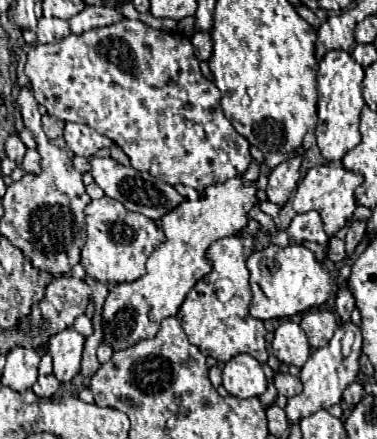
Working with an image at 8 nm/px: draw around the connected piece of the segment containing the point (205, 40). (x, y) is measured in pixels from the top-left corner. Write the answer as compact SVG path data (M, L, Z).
M195 32L195 36L191 40L193 40L193 46L195 46L197 60L209 60L209 56L213 52L211 34L209 32Z

